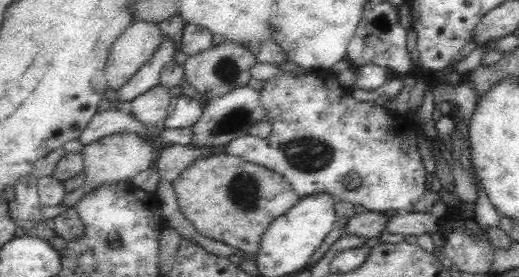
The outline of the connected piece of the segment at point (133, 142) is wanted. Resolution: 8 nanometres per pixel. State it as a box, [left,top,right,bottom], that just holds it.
[63,133,155,207]

